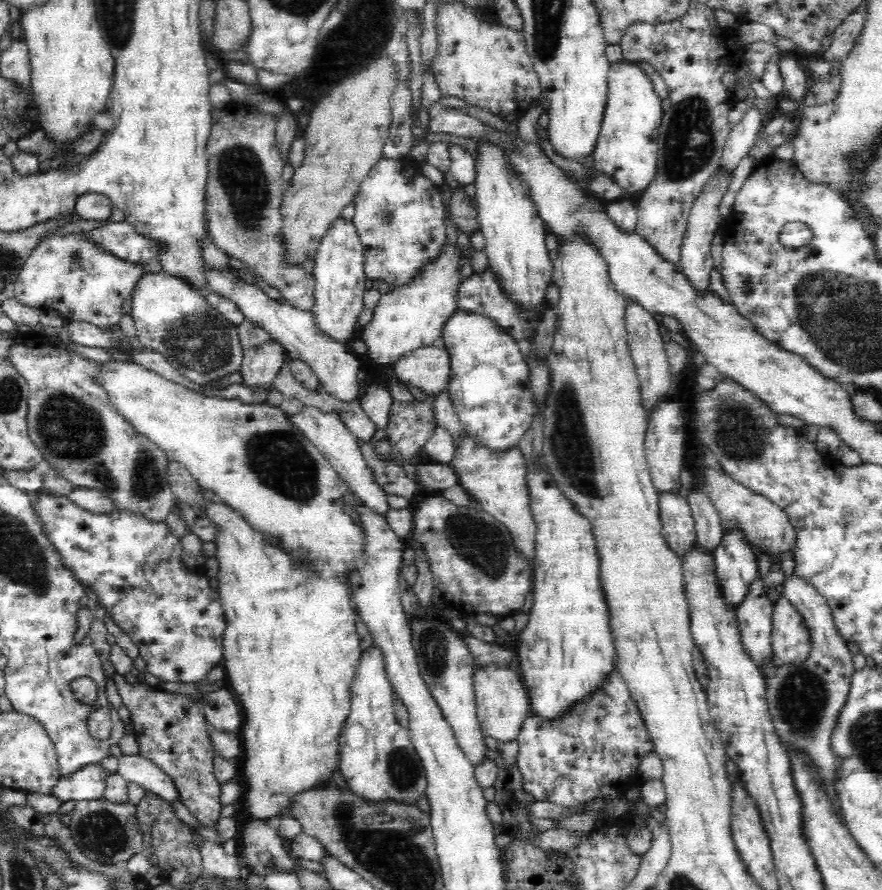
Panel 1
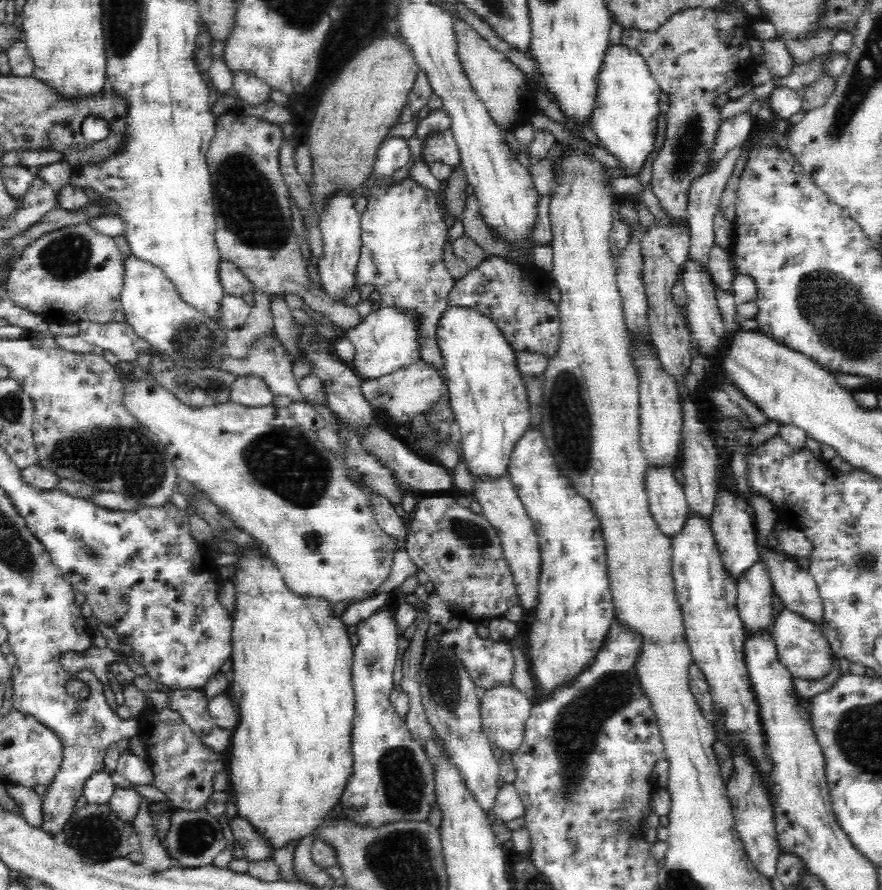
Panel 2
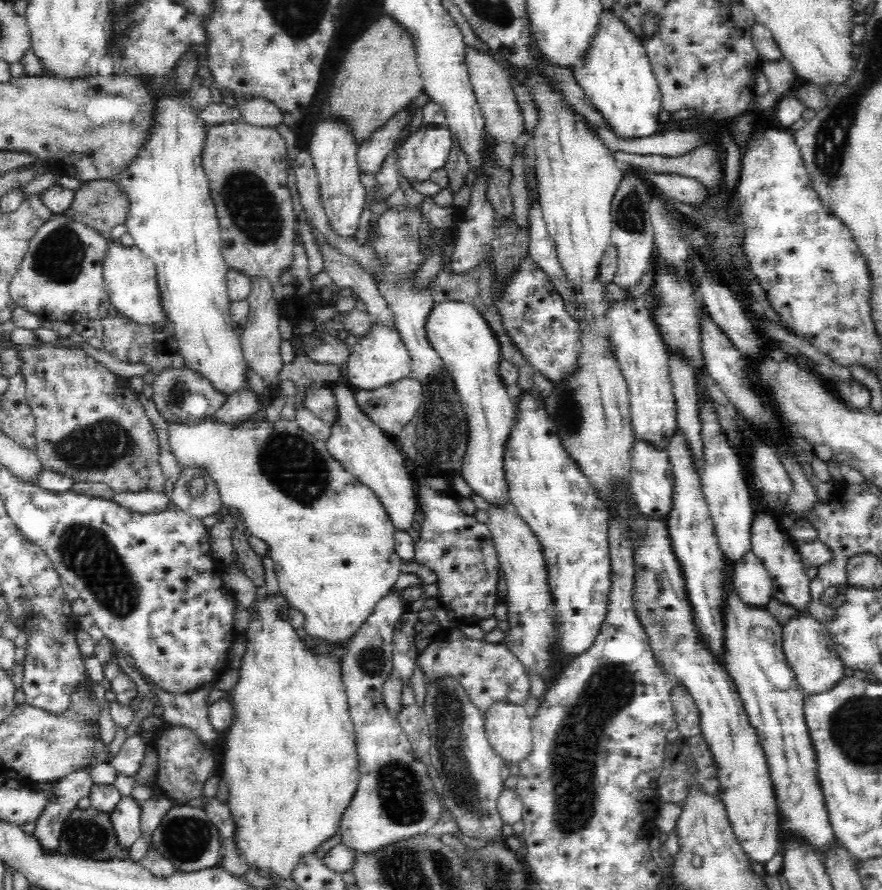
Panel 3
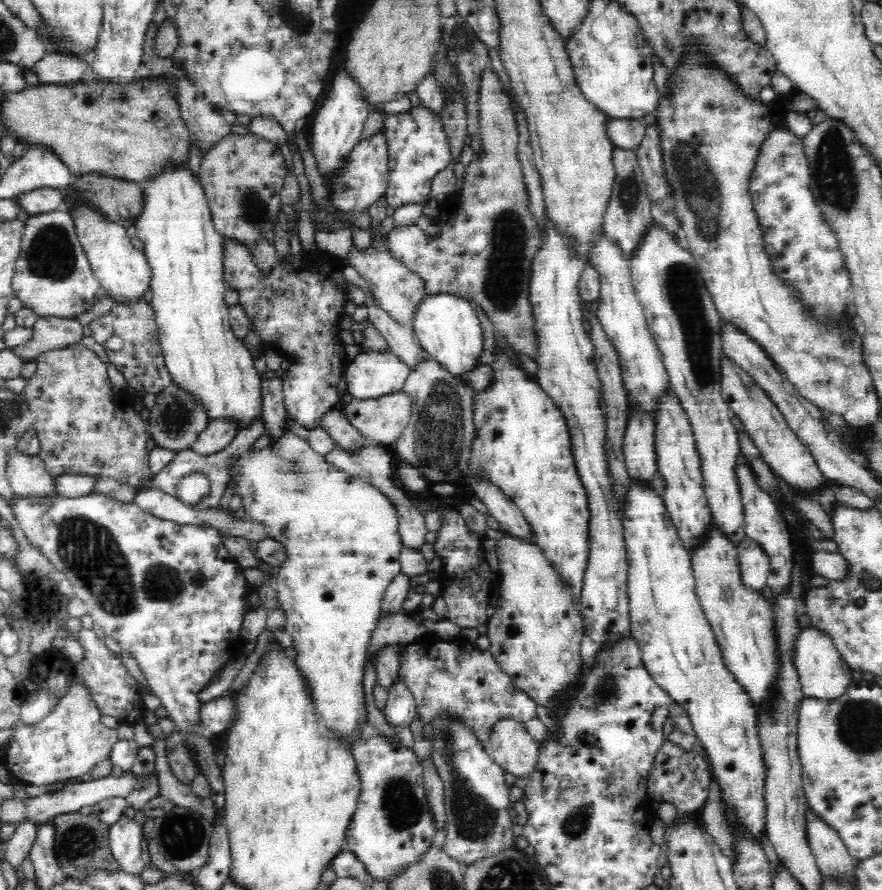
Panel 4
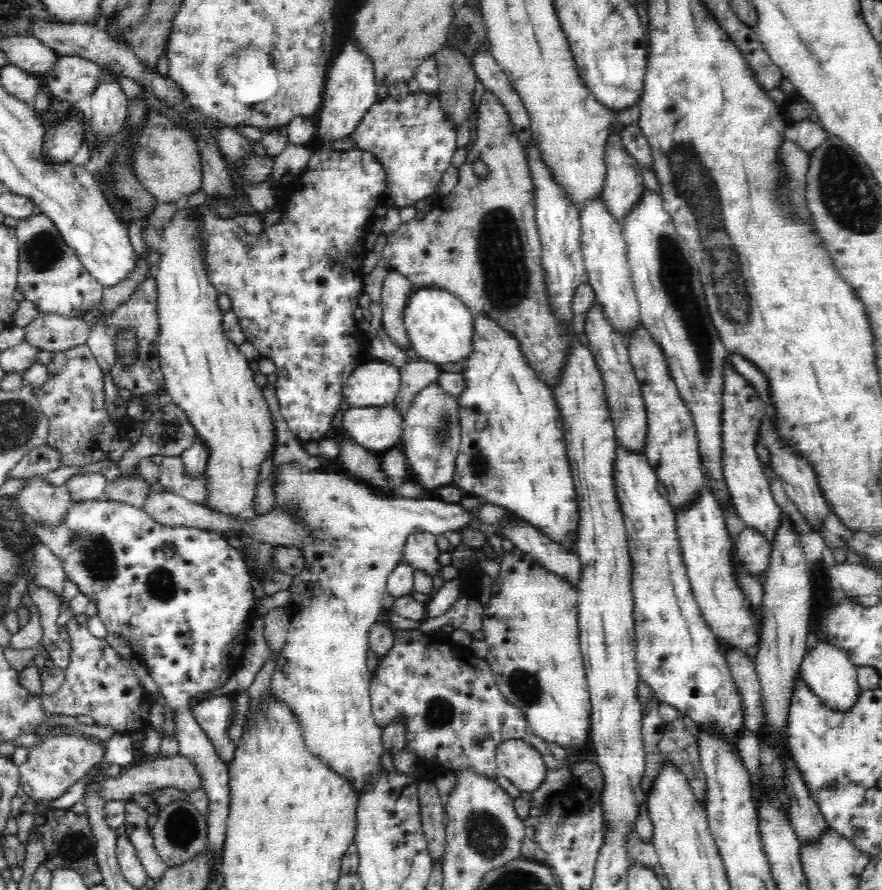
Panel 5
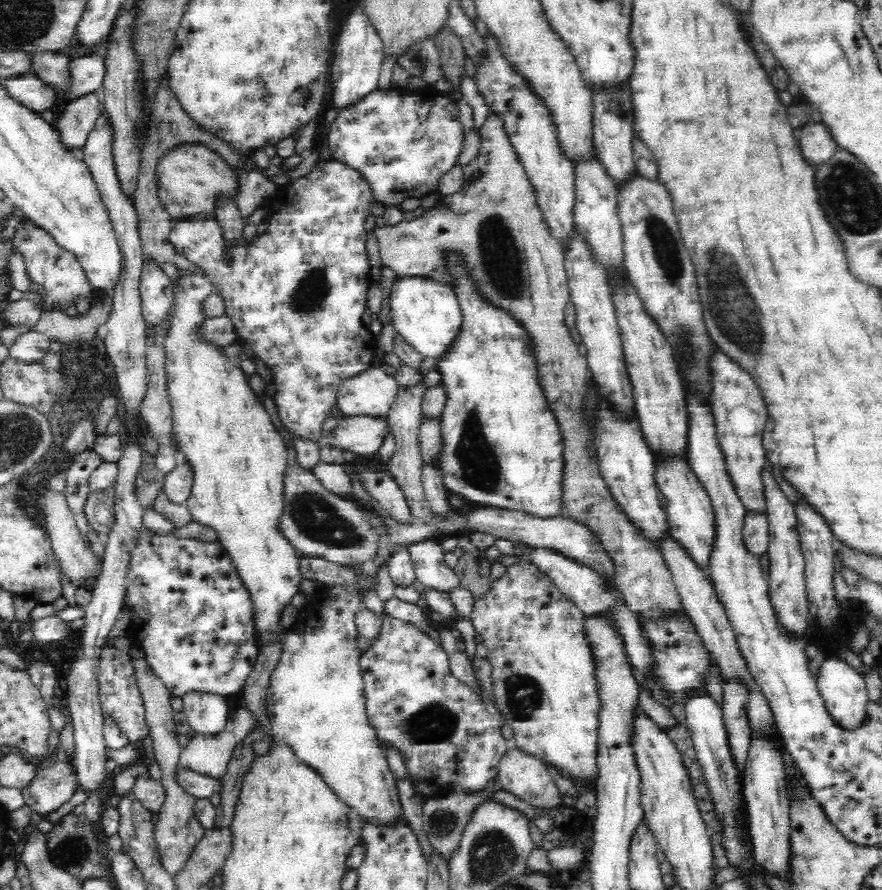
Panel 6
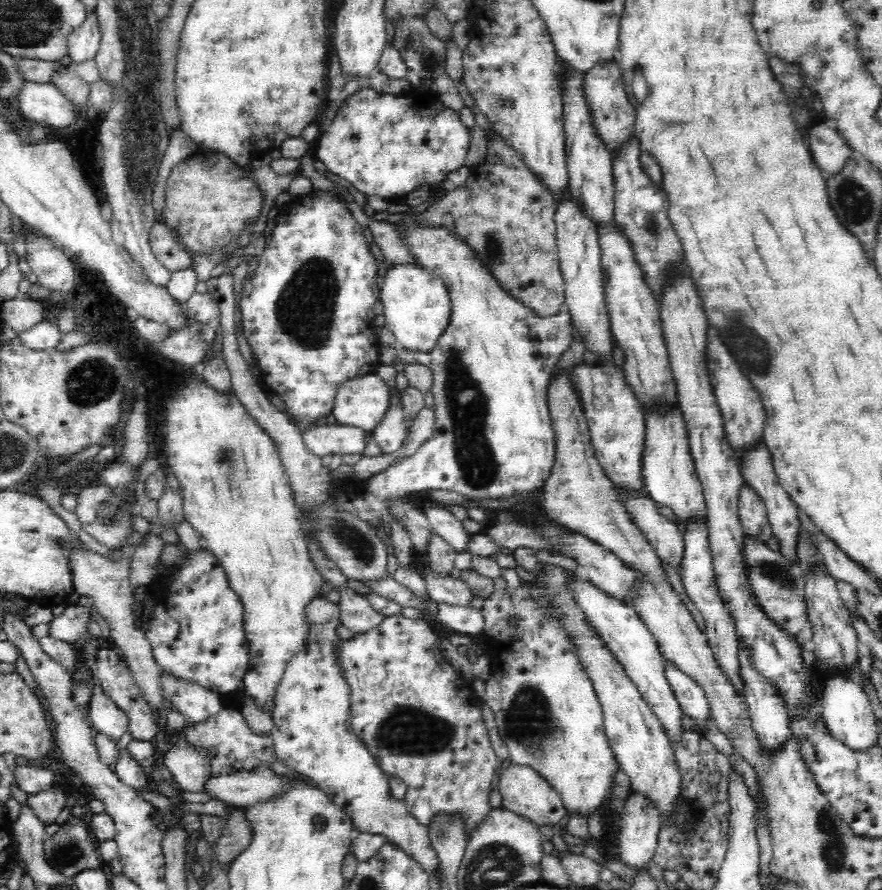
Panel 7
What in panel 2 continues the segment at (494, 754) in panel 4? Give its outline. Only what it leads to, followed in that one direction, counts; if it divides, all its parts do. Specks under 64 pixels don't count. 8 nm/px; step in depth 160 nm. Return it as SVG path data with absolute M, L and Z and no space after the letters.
M498 683L498 686L480 690L480 714L483 733L494 747L514 752L523 741L525 724L534 704L518 688L511 684Z

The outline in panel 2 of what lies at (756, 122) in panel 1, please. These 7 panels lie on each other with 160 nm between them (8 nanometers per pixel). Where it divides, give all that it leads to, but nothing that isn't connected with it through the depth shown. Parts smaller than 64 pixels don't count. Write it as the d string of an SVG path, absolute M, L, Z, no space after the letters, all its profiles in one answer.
M744 144L734 145L730 147L718 160L717 163L713 166L712 169L707 171L705 175L702 175L698 180L692 182L688 194L688 215L689 215L689 231L690 231L690 247L688 252L688 257L700 261L706 265L708 264L708 252L710 248L715 243L715 232L714 232L714 216L719 212L720 208L720 196L726 188L732 172L736 164L738 164L738 159L742 156L744 152Z

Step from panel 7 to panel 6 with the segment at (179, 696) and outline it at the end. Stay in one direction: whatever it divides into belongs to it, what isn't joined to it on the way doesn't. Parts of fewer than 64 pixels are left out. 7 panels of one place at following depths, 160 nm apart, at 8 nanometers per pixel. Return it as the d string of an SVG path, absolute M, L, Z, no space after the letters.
M194 691L182 694L181 698L182 711L192 732L212 735L228 727L228 703L222 695Z

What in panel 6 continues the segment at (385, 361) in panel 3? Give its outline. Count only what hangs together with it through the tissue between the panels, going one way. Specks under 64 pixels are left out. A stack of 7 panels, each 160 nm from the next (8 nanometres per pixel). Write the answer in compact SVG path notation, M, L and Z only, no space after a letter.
M370 367L347 378L337 392L339 417L370 416L387 420L399 388L387 368Z

